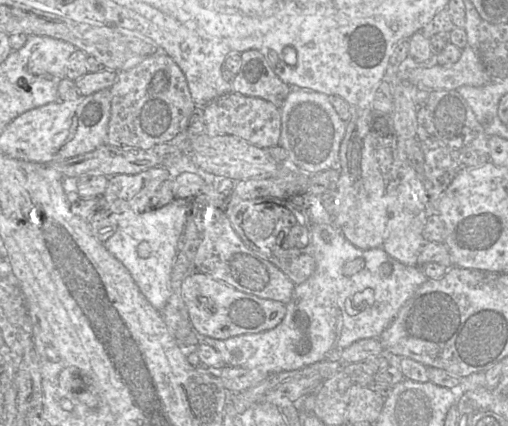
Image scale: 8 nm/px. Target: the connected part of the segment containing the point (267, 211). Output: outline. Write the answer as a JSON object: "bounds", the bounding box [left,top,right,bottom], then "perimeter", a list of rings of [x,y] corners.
{"bounds":[241,203,297,255],"perimeter":[[[260,203],[250,206],[243,214],[241,227],[246,237],[253,243],[258,239],[267,238],[274,229],[279,232],[275,242],[266,249],[258,245],[258,255],[271,254],[274,246],[280,246],[290,233],[290,230],[297,224],[297,218],[286,207],[273,203]]]}

